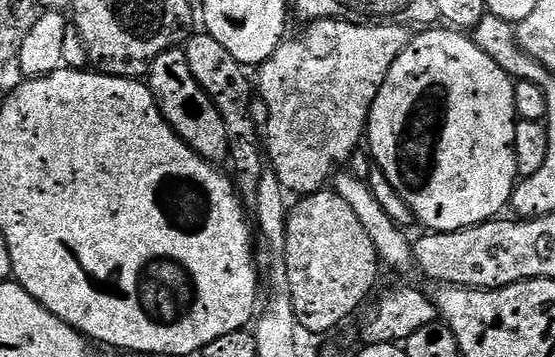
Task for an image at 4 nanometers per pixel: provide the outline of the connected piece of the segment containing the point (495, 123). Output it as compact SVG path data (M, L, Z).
M442 28L443 30L427 30L424 34L416 33L411 42L397 56L393 68L389 68L389 76L385 76L385 84L381 84L381 92L377 92L377 100L371 105L371 117L367 119L365 131L366 145L371 145L371 154L374 165L379 166L381 172L388 178L389 184L401 196L401 200L411 209L414 221L431 232L445 230L464 230L470 226L476 226L482 222L492 221L511 201L511 192L517 185L515 172L515 157L513 156L513 132L517 115L515 113L515 82L506 74L500 66L466 33L454 28Z

